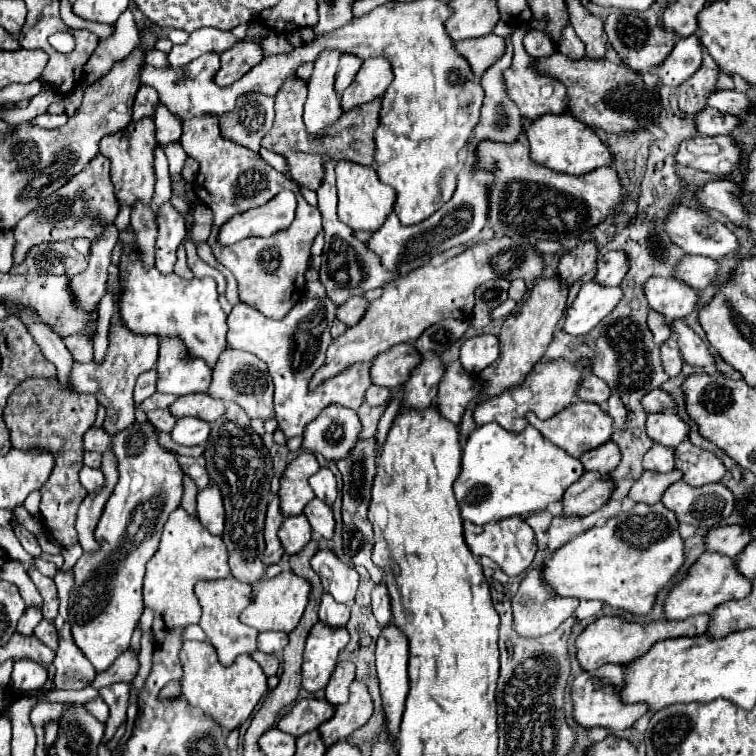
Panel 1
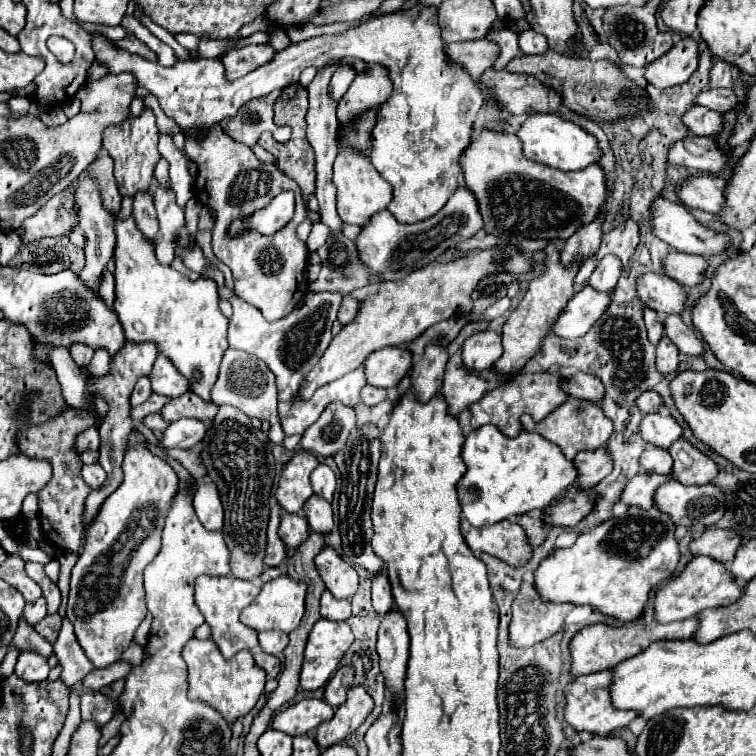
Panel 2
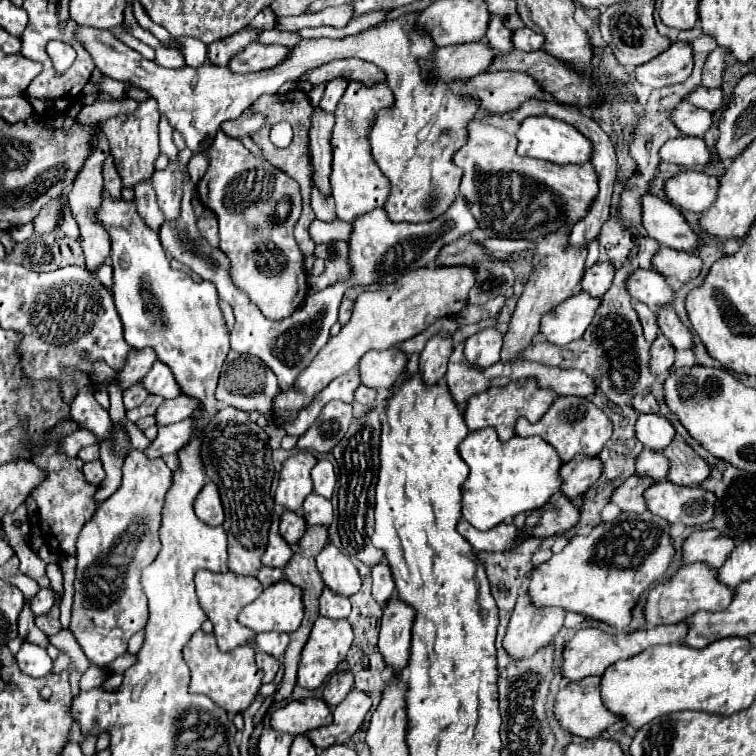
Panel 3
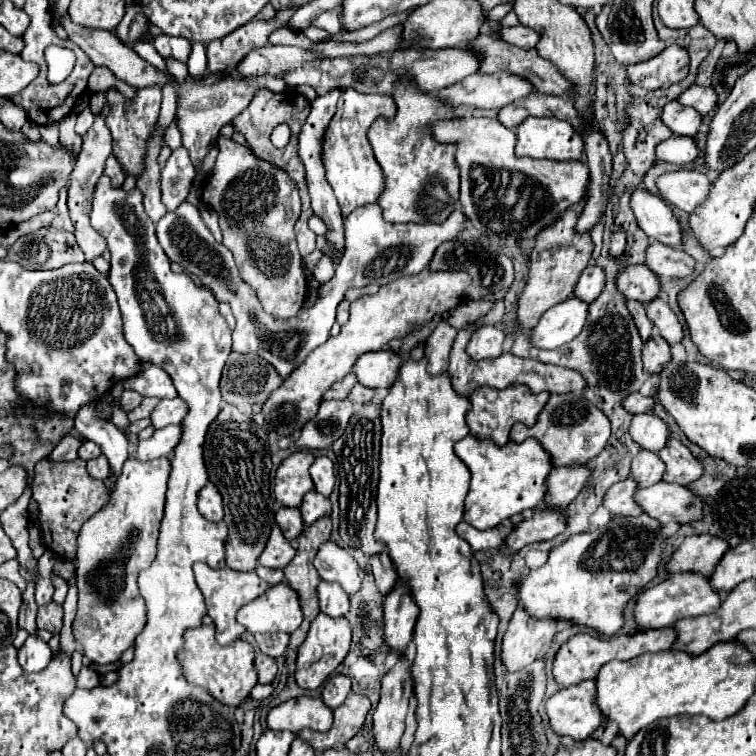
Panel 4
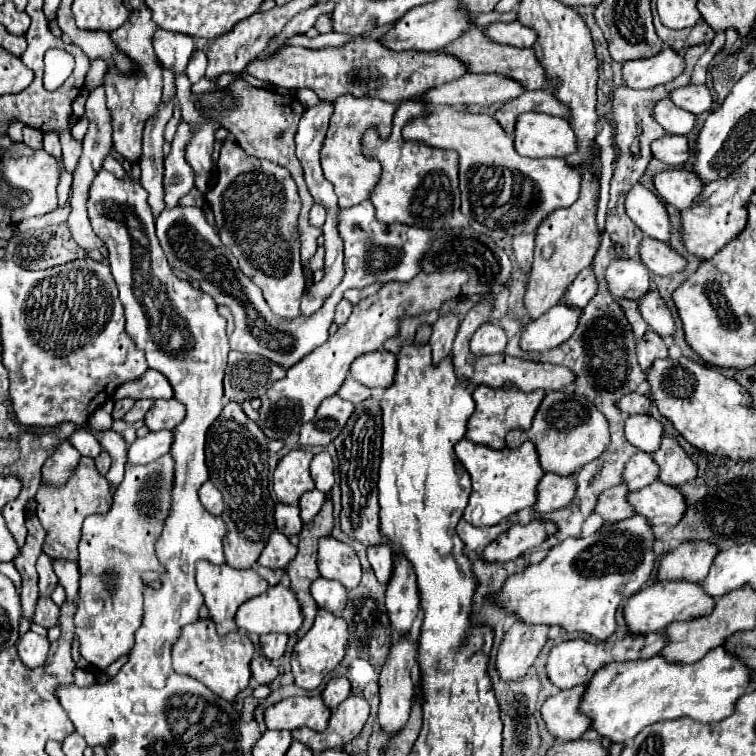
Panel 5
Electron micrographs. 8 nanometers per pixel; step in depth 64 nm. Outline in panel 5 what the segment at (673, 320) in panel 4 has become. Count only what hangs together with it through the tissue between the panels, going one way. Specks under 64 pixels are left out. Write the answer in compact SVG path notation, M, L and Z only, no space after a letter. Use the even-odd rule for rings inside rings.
M656 288L648 290L640 300L638 300L638 310L642 318L648 322L648 326L658 332L660 336L672 336L674 334L674 318L672 312L666 308L662 296L658 294Z

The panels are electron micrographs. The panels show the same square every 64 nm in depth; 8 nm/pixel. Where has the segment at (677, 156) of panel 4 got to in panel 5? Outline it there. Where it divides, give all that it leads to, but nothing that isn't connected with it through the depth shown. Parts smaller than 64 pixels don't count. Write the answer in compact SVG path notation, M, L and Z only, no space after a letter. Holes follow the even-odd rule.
M666 134L658 140L654 140L650 148L652 148L652 154L656 156L656 160L666 162L670 166L682 166L690 156L686 136L668 136Z

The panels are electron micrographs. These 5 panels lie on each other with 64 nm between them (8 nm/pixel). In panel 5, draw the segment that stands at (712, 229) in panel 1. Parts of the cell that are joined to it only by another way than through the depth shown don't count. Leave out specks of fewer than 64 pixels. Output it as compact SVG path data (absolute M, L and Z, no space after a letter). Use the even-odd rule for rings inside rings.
M640 182L630 188L626 194L626 214L628 218L650 238L668 242L670 238L670 220L664 204L648 192Z

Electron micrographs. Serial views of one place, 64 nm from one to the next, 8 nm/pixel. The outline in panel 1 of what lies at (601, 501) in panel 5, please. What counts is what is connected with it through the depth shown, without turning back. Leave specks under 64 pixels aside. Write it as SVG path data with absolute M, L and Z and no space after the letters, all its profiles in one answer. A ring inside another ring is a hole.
M678 470L666 472L666 474L658 474L658 472L644 472L642 478L638 478L638 482L632 484L628 498L632 498L634 502L644 502L648 506L660 502L662 498L662 490L666 490L666 486L670 486L672 482L682 480L682 474L678 474Z

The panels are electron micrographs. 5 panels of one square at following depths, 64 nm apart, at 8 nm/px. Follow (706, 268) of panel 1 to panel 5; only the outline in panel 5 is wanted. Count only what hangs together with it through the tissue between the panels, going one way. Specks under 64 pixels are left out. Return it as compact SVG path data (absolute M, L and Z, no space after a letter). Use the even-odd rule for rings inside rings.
M644 236L638 246L638 256L644 262L644 266L650 270L650 274L668 276L684 268L686 260L672 252L666 242L658 242L650 236Z

